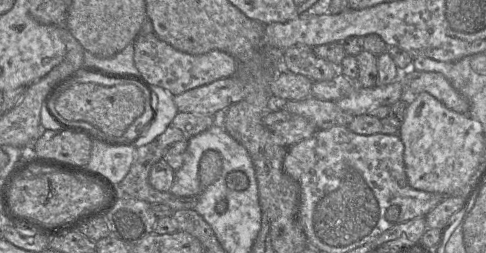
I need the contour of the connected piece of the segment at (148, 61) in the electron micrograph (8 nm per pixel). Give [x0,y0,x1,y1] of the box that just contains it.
[133,33,244,96]

